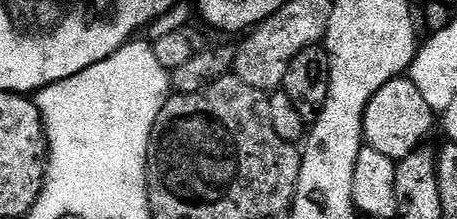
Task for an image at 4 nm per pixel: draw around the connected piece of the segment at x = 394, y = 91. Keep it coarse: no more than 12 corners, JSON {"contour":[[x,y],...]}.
{"contour":[[409,77],[368,101],[365,146],[395,161],[423,146],[435,112]]}

